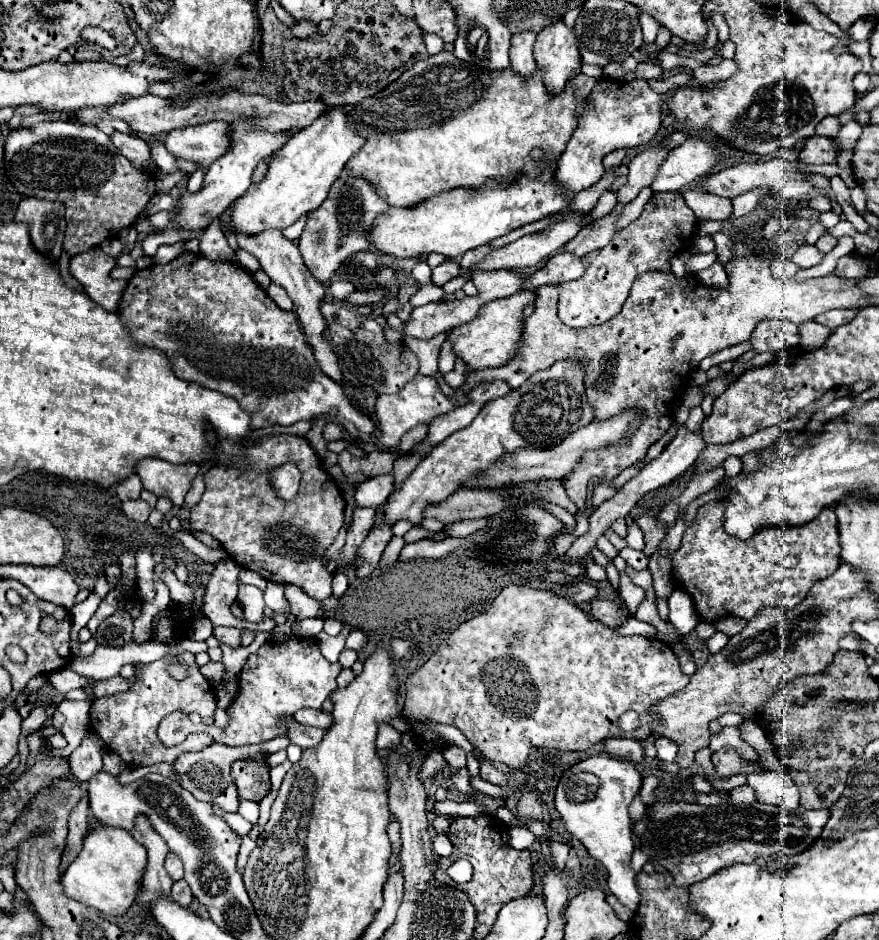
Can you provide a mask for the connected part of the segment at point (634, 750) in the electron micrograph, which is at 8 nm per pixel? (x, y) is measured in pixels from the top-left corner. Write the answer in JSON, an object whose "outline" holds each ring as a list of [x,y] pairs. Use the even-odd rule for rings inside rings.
{"outline":[[[608,738],[602,742],[604,752],[618,758],[618,760],[628,760],[628,762],[640,762],[644,758],[642,742],[638,740],[628,740],[628,738]]]}

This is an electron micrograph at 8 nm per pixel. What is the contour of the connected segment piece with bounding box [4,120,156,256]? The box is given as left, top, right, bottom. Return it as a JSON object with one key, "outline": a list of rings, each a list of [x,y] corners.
{"outline":[[[68,120],[40,122],[30,128],[12,130],[4,142],[4,170],[16,192],[30,198],[40,200],[60,200],[66,206],[66,234],[64,234],[64,250],[68,256],[76,256],[88,252],[98,246],[106,238],[114,238],[122,228],[134,224],[138,214],[156,194],[156,180],[148,172],[136,172],[130,160],[120,156],[118,148],[112,144],[110,136],[106,136],[96,126],[74,124]]]}

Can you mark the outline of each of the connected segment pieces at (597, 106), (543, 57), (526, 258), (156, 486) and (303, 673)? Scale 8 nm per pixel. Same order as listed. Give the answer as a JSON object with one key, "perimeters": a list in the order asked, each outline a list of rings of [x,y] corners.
{"perimeters":[[[[602,78],[596,82],[594,90],[590,92],[590,96],[586,98],[586,108],[582,112],[582,116],[578,118],[578,126],[570,138],[570,142],[566,144],[566,150],[562,152],[560,160],[558,160],[558,168],[556,168],[556,182],[562,186],[562,192],[568,194],[578,194],[586,188],[590,188],[592,184],[596,184],[600,180],[600,164],[602,158],[606,154],[610,154],[612,150],[618,148],[634,148],[640,144],[648,144],[654,134],[660,128],[660,116],[662,116],[662,96],[656,94],[646,80],[612,80],[612,78]]],[[[562,20],[544,28],[534,46],[534,58],[538,68],[544,72],[542,82],[550,94],[560,94],[568,80],[580,74],[582,58],[576,48],[574,30]]],[[[568,216],[568,218],[562,218],[562,220],[554,222],[554,224],[550,224],[548,228],[544,228],[542,232],[528,234],[528,236],[524,236],[524,238],[512,242],[512,244],[506,244],[504,248],[492,250],[482,262],[472,264],[472,266],[468,268],[468,272],[474,274],[474,272],[478,272],[478,270],[482,270],[482,272],[484,272],[484,270],[486,270],[486,272],[492,272],[492,270],[520,270],[520,268],[532,268],[532,266],[536,266],[540,260],[544,260],[544,258],[556,254],[568,240],[572,240],[572,238],[574,238],[584,226],[588,226],[588,224],[590,224],[588,216]]],[[[144,458],[136,464],[136,474],[142,480],[142,486],[156,496],[166,496],[174,506],[184,504],[186,492],[192,488],[192,480],[198,472],[194,462],[172,466],[160,458]]],[[[290,638],[286,642],[270,640],[248,656],[246,666],[238,676],[238,696],[228,706],[226,728],[216,728],[214,724],[194,724],[186,714],[174,712],[160,722],[158,736],[168,746],[184,742],[186,736],[194,732],[206,732],[214,738],[214,742],[224,742],[230,746],[260,744],[264,740],[284,736],[286,724],[282,720],[300,708],[320,710],[322,702],[336,690],[336,676],[340,670],[342,666],[338,662],[330,664],[322,656],[316,642],[308,642],[304,638]]]]}

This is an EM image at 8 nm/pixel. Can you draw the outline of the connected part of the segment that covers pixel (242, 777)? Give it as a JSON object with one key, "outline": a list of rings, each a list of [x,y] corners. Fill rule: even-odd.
{"outline":[[[264,756],[238,760],[232,764],[232,782],[238,788],[240,800],[260,802],[270,792],[270,766]]]}

